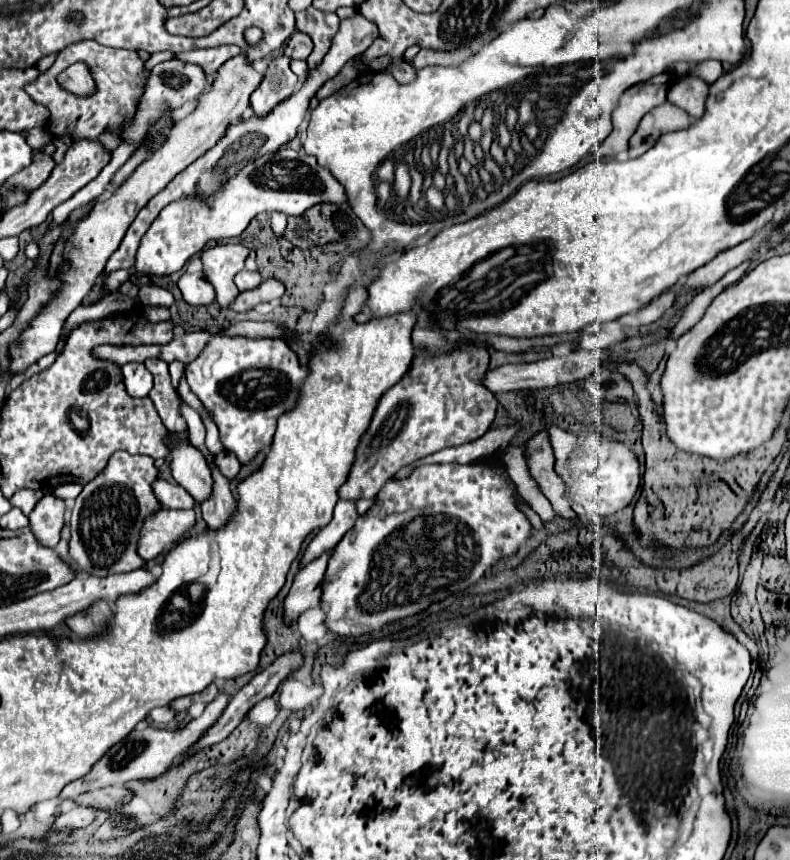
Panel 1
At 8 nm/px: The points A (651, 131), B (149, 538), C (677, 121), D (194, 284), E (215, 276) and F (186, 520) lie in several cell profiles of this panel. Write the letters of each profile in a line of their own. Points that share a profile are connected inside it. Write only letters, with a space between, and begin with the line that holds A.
A C
B F
D
E

